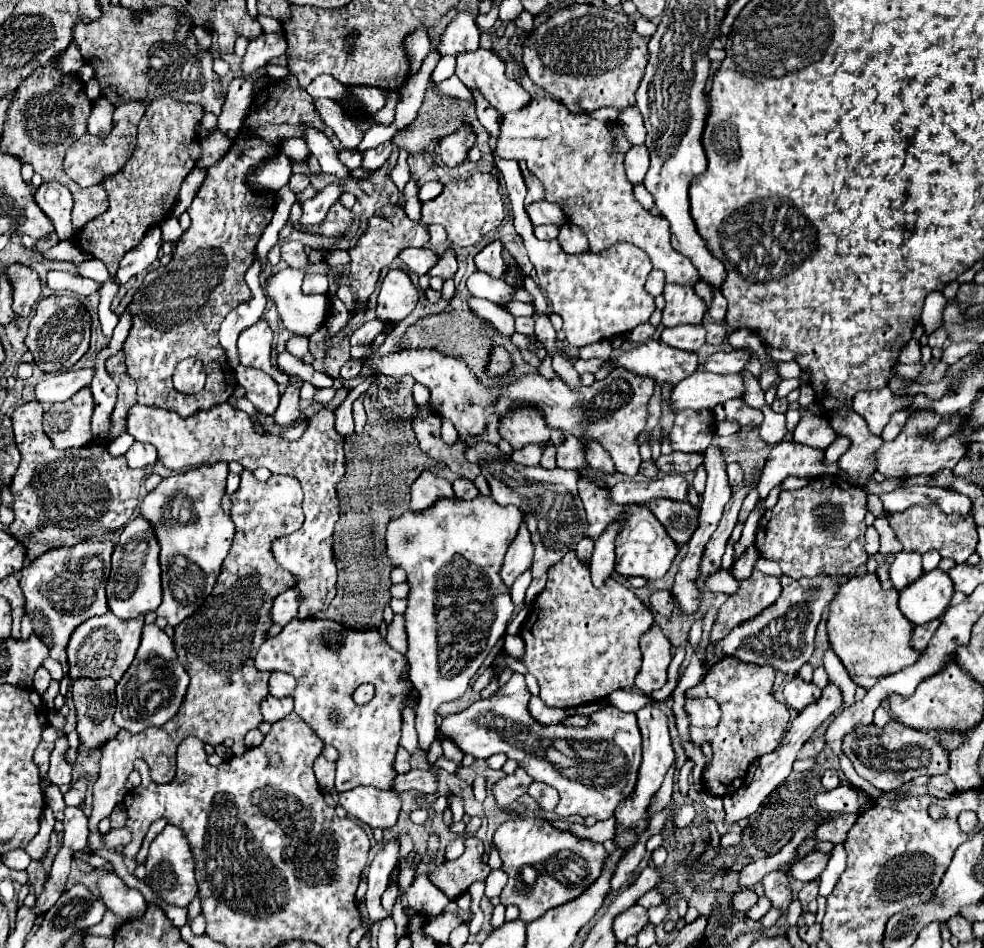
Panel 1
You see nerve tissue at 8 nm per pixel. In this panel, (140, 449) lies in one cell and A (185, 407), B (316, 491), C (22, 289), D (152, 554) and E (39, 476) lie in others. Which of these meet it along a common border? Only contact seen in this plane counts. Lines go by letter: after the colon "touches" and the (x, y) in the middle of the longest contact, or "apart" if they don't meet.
A: apart
B: touches (150, 444)
C: apart
D: apart
E: touches (128, 464)

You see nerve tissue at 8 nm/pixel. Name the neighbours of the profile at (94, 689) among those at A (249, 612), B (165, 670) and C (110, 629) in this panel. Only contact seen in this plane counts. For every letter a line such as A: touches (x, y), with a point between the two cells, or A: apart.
A: touches (108, 739)
B: touches (115, 707)
C: touches (96, 678)

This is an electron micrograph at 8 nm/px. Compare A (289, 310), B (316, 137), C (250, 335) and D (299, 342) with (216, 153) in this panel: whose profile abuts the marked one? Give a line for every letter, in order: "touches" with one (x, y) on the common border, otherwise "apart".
A: apart
B: apart
C: apart
D: apart

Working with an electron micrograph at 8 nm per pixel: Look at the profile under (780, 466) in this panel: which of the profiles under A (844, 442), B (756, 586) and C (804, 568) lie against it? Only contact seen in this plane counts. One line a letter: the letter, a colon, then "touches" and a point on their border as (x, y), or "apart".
A: touches (828, 462)
B: apart
C: touches (823, 475)

